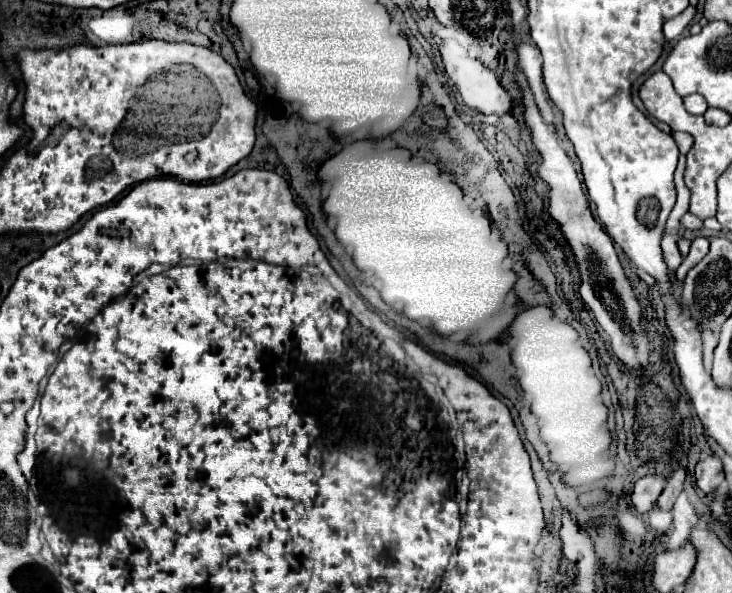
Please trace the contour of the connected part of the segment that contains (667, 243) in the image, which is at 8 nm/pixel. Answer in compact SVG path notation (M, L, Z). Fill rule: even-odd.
M664 236L660 246L662 246L662 254L664 254L664 262L666 262L668 270L674 272L682 264L682 256L678 252L678 246L676 246L674 236Z

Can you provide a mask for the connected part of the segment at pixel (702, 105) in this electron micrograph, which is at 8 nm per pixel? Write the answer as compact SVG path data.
M690 94L690 96L686 96L686 98L684 98L684 104L686 104L686 110L688 110L690 114L704 114L706 108L708 108L704 96L700 96L700 94Z

